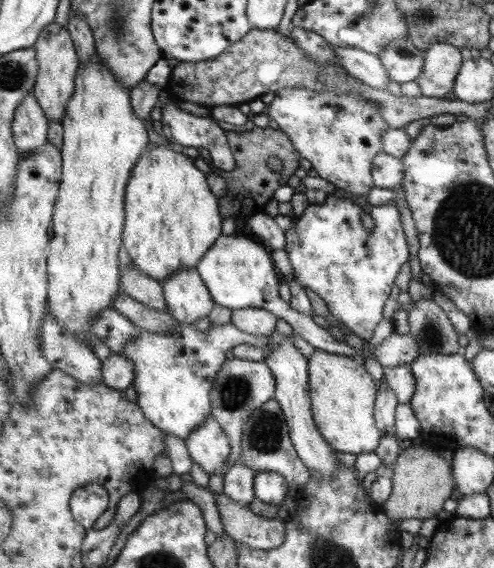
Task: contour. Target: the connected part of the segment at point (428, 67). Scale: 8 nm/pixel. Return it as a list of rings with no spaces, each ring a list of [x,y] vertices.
[[[449,42],[435,43],[426,48],[422,72],[415,83],[424,97],[443,99],[448,91],[453,90],[462,59],[457,46]]]

